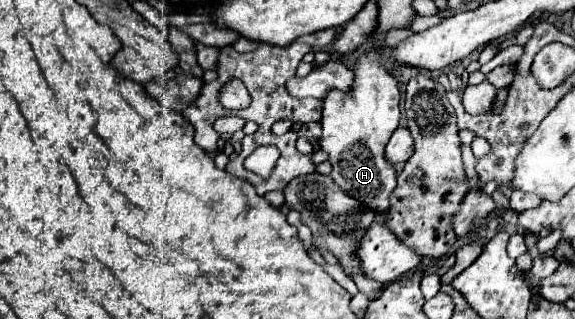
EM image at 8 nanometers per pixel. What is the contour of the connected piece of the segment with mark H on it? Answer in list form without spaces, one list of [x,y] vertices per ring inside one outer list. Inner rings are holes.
[[[377,51],[365,53],[353,71],[355,85],[351,93],[329,91],[323,99],[323,137],[317,143],[333,163],[333,181],[373,209],[377,217],[383,217],[389,211],[389,197],[397,187],[397,171],[385,159],[385,145],[399,125],[399,87],[397,79],[383,69]]]

